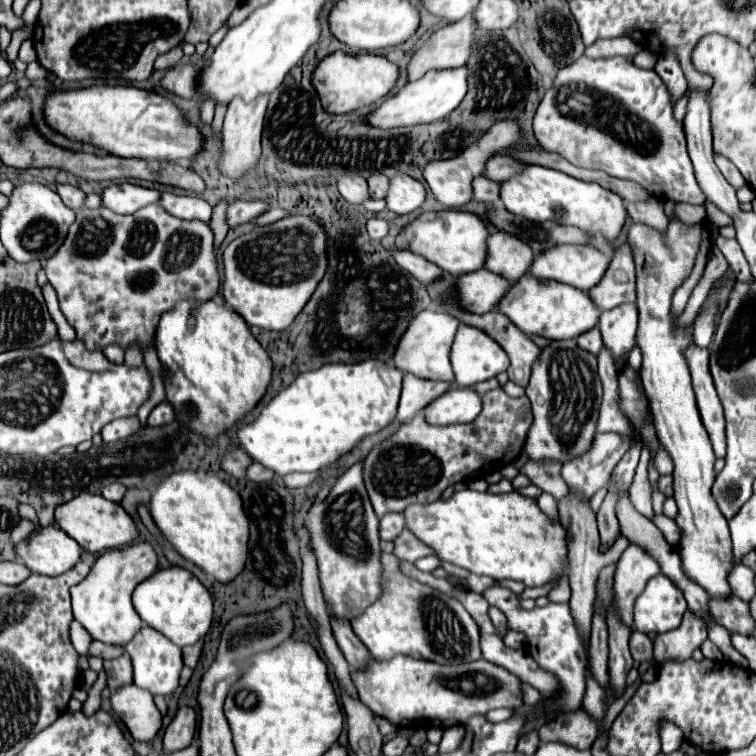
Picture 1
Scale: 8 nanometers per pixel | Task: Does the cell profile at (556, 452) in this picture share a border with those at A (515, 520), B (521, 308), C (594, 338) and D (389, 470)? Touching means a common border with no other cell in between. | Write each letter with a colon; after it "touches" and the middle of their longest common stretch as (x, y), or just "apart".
A: apart
B: touches (563, 339)
C: touches (584, 349)
D: touches (531, 423)

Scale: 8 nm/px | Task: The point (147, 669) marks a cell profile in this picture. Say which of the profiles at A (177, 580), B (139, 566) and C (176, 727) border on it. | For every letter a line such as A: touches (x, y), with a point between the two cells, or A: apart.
A: touches (164, 635)
B: touches (134, 636)
C: apart

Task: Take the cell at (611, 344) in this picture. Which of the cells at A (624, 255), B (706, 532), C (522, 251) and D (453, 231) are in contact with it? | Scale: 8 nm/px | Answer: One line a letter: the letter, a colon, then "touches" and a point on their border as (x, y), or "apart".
A: touches (619, 305)
B: touches (637, 324)
C: apart
D: apart

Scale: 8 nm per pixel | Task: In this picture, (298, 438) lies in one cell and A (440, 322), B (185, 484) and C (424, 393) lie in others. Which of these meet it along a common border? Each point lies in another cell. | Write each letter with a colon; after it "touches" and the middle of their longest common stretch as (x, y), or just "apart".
A: touches (397, 367)
B: apart
C: touches (399, 397)

